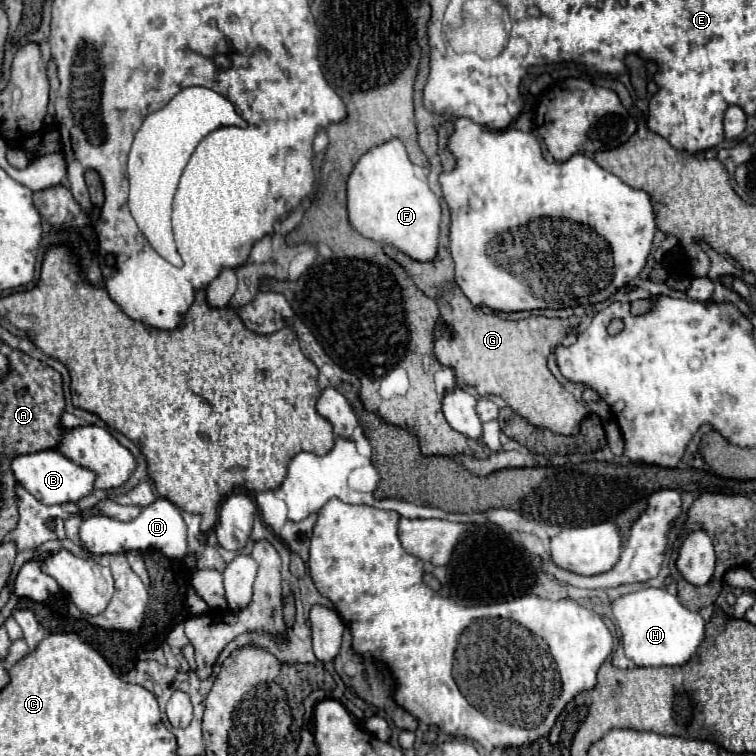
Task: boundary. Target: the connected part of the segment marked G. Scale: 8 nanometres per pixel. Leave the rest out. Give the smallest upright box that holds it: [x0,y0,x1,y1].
[392,203,588,435]

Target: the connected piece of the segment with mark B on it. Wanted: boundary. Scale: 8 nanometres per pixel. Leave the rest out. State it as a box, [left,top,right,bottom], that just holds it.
[10,449,96,505]

